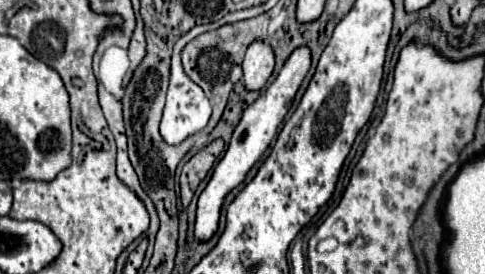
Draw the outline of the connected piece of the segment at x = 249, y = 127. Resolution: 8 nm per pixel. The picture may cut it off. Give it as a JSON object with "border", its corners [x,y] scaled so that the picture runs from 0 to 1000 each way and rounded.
{"border":[[[616,172],[600,193],[600,208],[592,215],[592,230],[584,237],[584,252],[575,259],[571,288],[534,347],[534,361],[526,376],[518,376],[505,405],[501,405],[501,427],[493,442],[493,456],[485,464],[480,478],[480,500],[472,515],[472,536],[460,566],[460,580],[447,595],[427,682],[419,690],[419,704],[410,712],[410,741],[406,741],[406,807],[402,807],[402,843],[398,843],[398,865],[402,880],[410,887],[423,887],[431,880],[443,843],[452,836],[452,792],[456,792],[456,755],[460,755],[460,734],[464,719],[493,675],[505,661],[513,617],[542,573],[542,558],[551,551],[559,507],[571,493],[571,471],[579,456],[579,442],[588,434],[600,376],[604,376],[604,354],[625,296],[625,281],[633,274],[641,245],[641,193],[633,172]]]}

